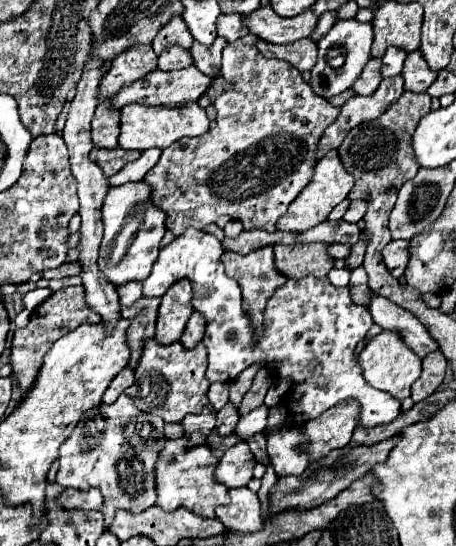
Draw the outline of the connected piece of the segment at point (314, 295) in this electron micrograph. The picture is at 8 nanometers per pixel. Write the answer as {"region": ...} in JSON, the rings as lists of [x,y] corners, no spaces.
{"region":[[[189,227],[183,235],[175,237],[167,247],[159,251],[157,261],[153,263],[153,271],[142,283],[143,295],[147,297],[163,296],[167,289],[177,281],[187,277],[193,285],[193,307],[205,315],[207,331],[203,337],[203,343],[209,353],[209,365],[207,365],[207,379],[211,383],[221,381],[225,383],[225,375],[239,375],[245,367],[253,363],[269,363],[275,361],[279,367],[279,377],[289,377],[293,381],[291,393],[297,399],[297,405],[289,407],[289,417],[277,431],[267,431],[267,453],[269,459],[277,471],[279,477],[283,475],[301,475],[307,469],[307,457],[299,455],[295,451],[297,443],[303,441],[301,427],[307,419],[315,419],[324,411],[335,407],[341,401],[355,399],[360,404],[360,413],[357,419],[358,424],[370,428],[376,425],[391,423],[401,413],[401,403],[386,392],[374,389],[369,383],[363,383],[361,367],[357,359],[353,357],[353,351],[361,339],[365,339],[367,331],[373,325],[371,313],[367,307],[355,305],[349,297],[349,287],[335,287],[329,283],[327,277],[303,277],[303,279],[289,279],[283,287],[279,287],[273,297],[267,301],[265,307],[265,335],[261,341],[253,343],[253,333],[249,327],[249,321],[245,317],[245,311],[241,307],[241,289],[235,279],[227,277],[223,271],[223,263],[219,261],[223,253],[221,241],[217,241],[211,233],[205,233],[201,229]]]}

